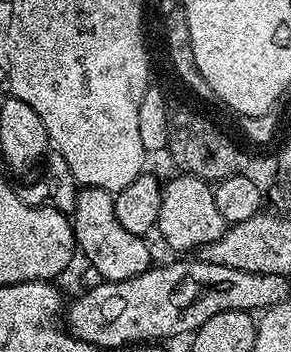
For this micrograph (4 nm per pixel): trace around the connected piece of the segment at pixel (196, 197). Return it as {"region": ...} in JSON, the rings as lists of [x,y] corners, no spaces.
{"region":[[[182,172],[179,177],[173,177],[164,182],[161,193],[161,210],[157,220],[156,232],[161,232],[161,237],[173,249],[178,249],[178,254],[185,255],[188,249],[194,251],[211,245],[223,236],[227,222],[219,210],[215,208],[215,195],[210,182],[202,177],[193,176]]]}

